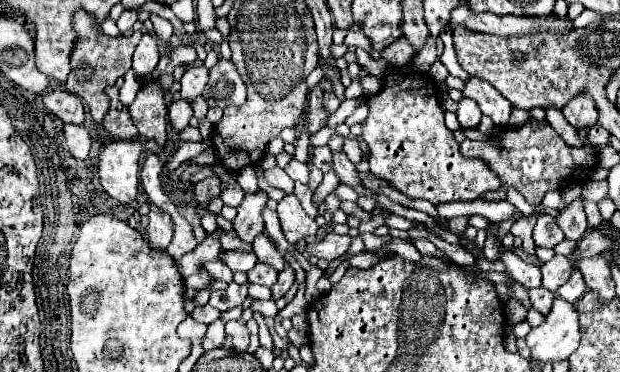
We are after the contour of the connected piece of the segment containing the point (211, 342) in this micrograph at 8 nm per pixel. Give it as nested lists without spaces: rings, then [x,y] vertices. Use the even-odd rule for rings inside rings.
[[[216,319],[214,323],[208,325],[208,333],[206,333],[206,339],[204,339],[204,351],[222,347],[224,339],[226,339],[226,333],[224,333],[224,321],[222,321],[222,319]]]

